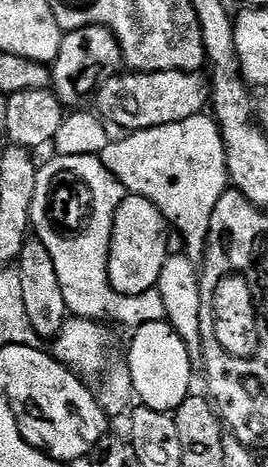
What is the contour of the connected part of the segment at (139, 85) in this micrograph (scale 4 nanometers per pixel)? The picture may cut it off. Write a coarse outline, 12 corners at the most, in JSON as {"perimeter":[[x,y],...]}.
{"perimeter":[[119,72],[97,113],[122,132],[210,106],[202,72]]}

